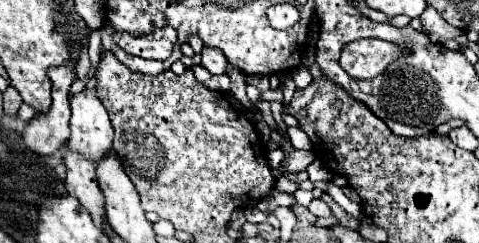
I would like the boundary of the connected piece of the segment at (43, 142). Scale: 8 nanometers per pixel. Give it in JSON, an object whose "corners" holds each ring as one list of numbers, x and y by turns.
{"corners":[[66,63,48,69,52,81,52,105,46,113,36,113,24,129,24,143,38,155,52,155,70,137,68,91,76,77,76,65]]}

